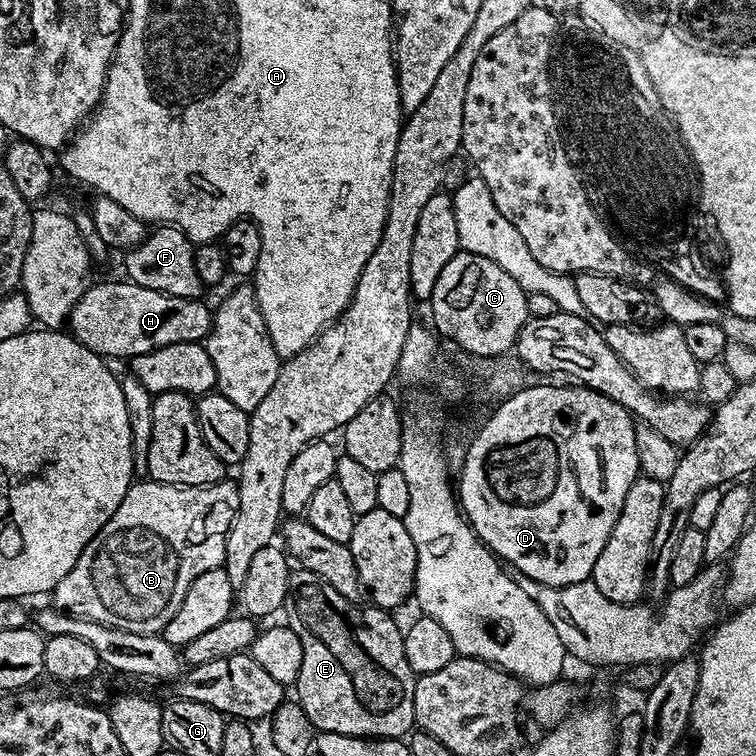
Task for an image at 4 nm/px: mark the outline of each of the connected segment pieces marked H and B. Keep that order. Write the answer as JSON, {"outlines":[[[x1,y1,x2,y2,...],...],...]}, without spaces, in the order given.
{"outlines":[[[127,278,104,280,101,284,92,282,68,315,66,328,79,344,94,354,105,358,131,358,150,354,150,350,158,350,174,342,203,341,212,328,214,312,202,301,200,298,191,300,167,296,164,292,133,284]],[[151,478,131,484,126,498,122,498,118,510,114,510,106,526,102,526,99,536,84,547,70,574,52,589,50,596,56,599,53,600,55,607,111,628,130,630,130,634,163,633,170,618,178,614,182,598,186,598,186,590,190,590,190,582,194,582,198,574,223,565,230,522,238,510,238,490,230,480,225,478,201,488,163,484]]]}

